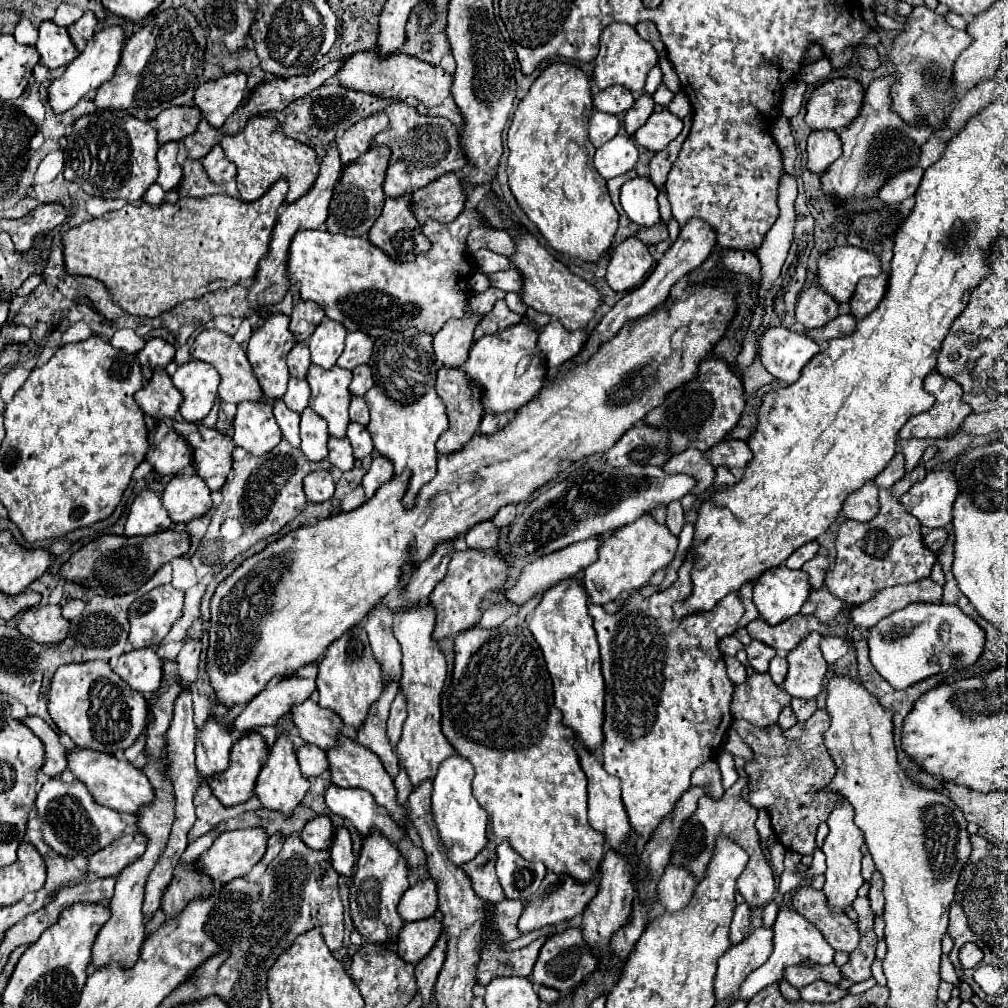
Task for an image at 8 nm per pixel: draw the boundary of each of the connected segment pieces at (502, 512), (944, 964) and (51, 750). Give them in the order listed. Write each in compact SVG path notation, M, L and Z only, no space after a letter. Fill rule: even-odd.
M506 504L498 510L498 514L492 518L492 522L498 526L498 528L504 528L504 526L510 526L518 516L518 510L516 510L516 504Z
M948 954L942 956L942 962L940 962L940 976L942 976L942 980L952 982L954 986L960 984L960 978L958 978L958 974L956 974L956 970L954 970L954 966L952 966Z
M26 716L22 720L44 744L44 764L42 772L48 774L50 778L60 776L66 770L66 748L58 742L58 734L42 720L36 716Z

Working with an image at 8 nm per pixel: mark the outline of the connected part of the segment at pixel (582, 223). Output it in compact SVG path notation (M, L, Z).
M574 64L546 66L518 104L508 130L508 182L520 208L558 252L582 262L598 262L618 228L606 180L594 170L596 148L588 140L592 80Z

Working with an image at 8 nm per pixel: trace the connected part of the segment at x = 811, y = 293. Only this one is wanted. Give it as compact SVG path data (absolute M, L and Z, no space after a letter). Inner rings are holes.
M818 284L804 288L796 302L796 320L806 330L820 328L838 316L838 304Z

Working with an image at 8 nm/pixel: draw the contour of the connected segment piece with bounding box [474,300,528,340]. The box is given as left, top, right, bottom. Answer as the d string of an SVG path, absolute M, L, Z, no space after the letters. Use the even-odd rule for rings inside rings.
M504 300L496 302L492 312L484 314L480 320L478 320L478 326L476 326L476 332L474 332L474 340L480 340L482 336L486 334L496 334L500 330L506 330L510 326L516 326L520 322L528 322L526 316L522 314L516 314L512 312Z

